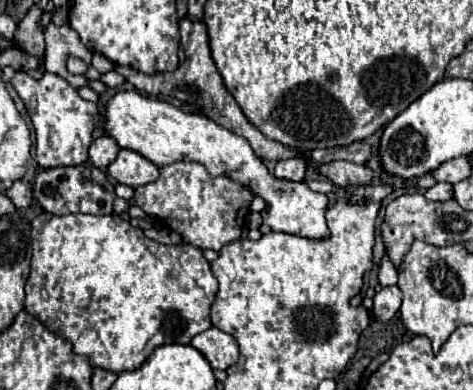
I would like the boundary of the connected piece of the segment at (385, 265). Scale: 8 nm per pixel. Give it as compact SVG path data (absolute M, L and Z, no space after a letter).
M384 257L384 259L382 259L382 263L380 263L378 281L380 281L380 285L382 285L382 287L396 285L396 281L398 281L398 271L394 269L394 265L390 263L390 259L388 259L388 257Z

